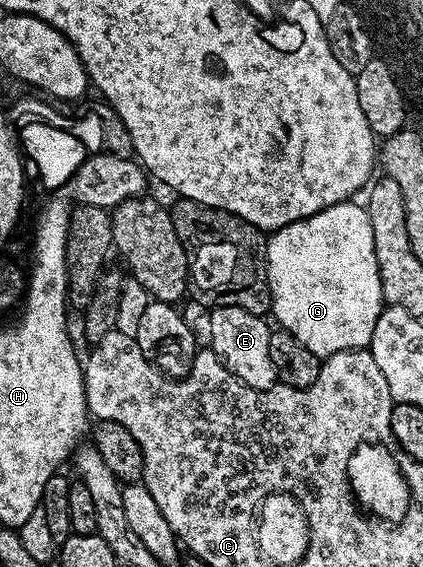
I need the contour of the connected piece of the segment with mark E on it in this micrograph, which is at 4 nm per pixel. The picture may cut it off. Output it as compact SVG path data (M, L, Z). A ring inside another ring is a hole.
M216 307L210 315L209 350L218 356L218 360L244 385L252 389L266 391L278 383L276 365L272 365L272 353L268 353L271 324L263 316L248 313L248 309L239 307Z

